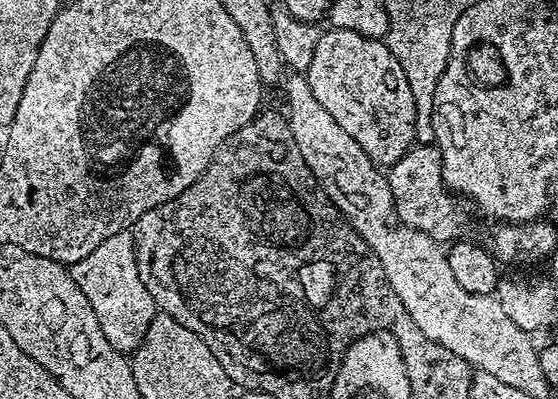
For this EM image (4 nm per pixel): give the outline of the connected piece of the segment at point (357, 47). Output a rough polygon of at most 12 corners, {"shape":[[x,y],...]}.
{"shape":[[323,30],[304,74],[388,169],[415,146],[408,77],[382,39]]}

